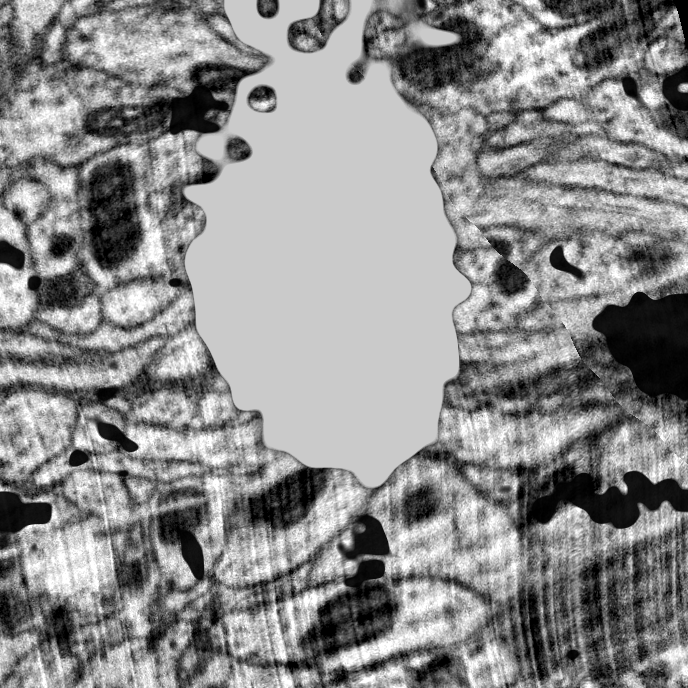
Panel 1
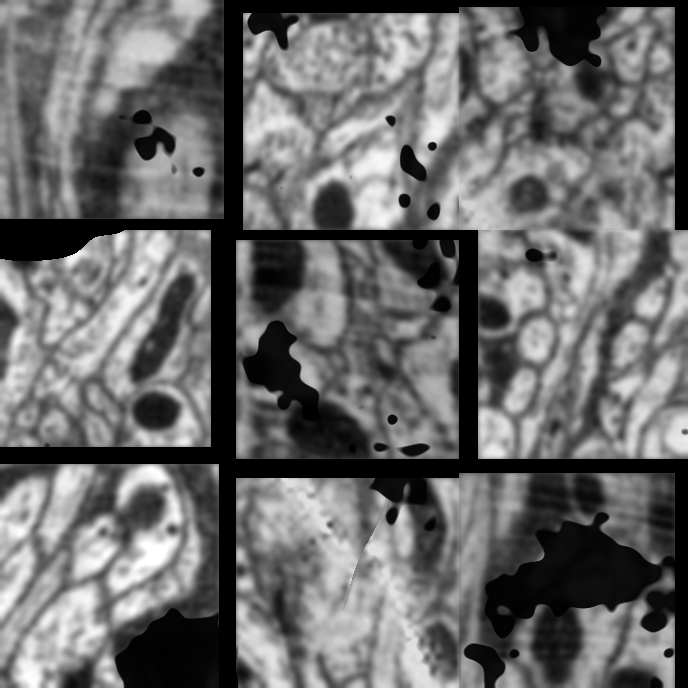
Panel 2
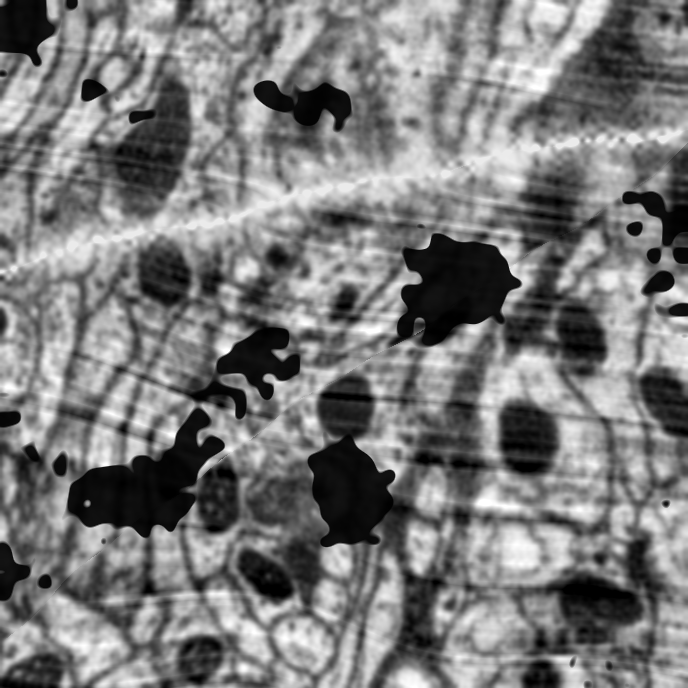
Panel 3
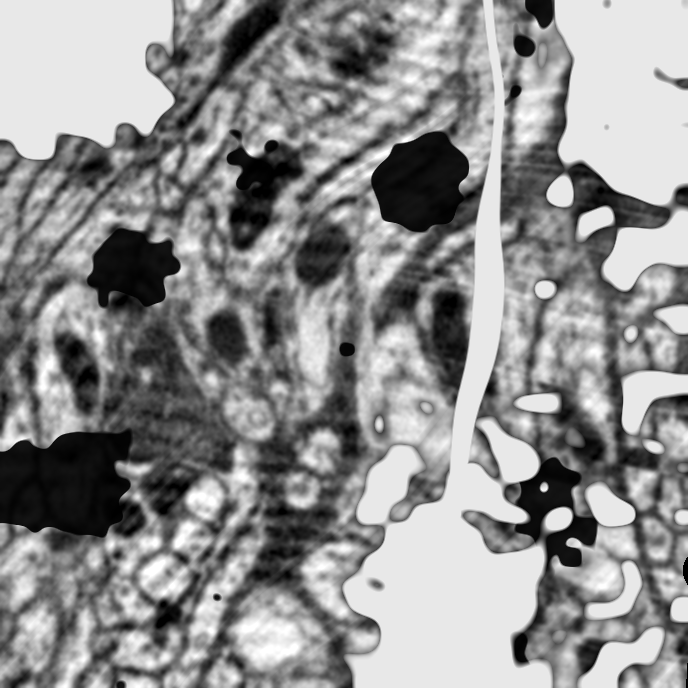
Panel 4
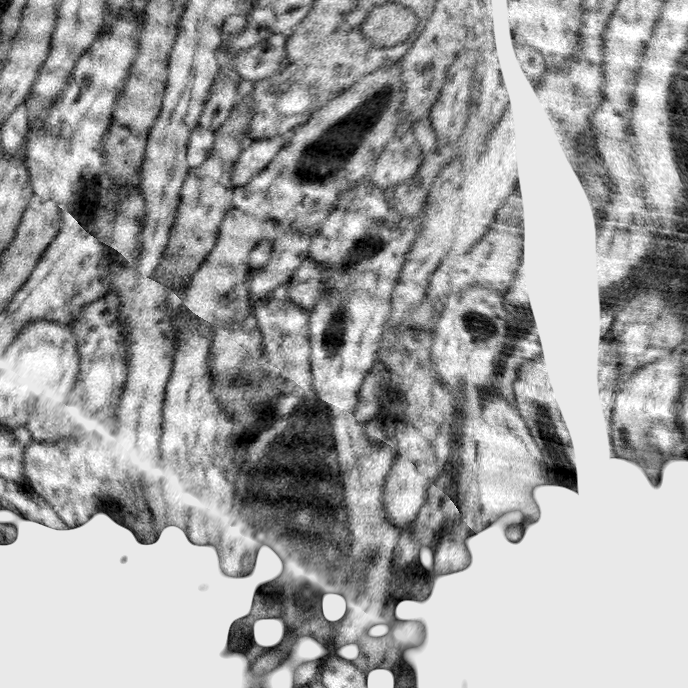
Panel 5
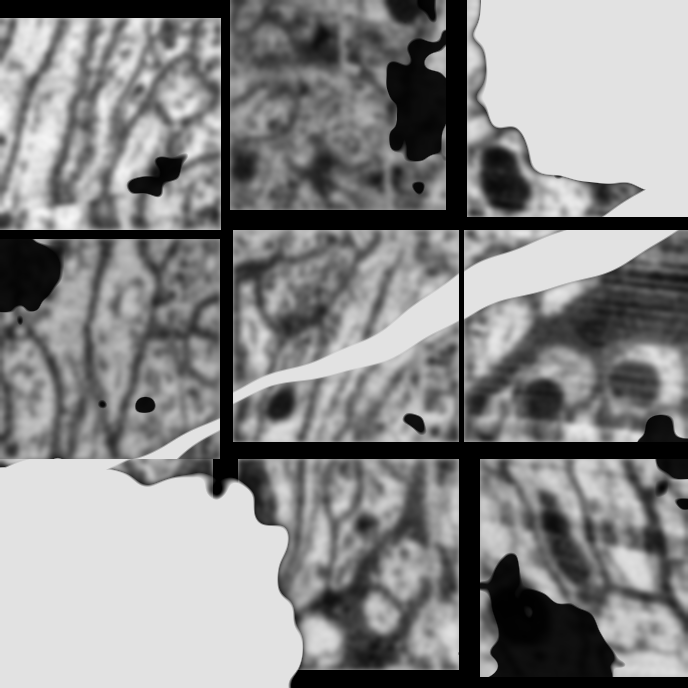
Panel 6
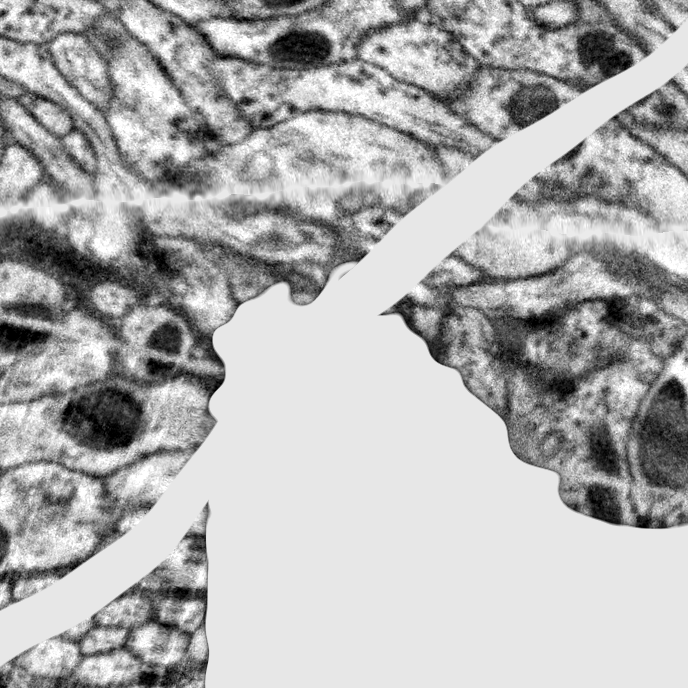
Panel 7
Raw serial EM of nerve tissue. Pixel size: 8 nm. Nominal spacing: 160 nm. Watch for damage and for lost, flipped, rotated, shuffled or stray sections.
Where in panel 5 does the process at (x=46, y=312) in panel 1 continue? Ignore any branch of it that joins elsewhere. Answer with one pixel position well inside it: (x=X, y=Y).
(x=345, y=683)

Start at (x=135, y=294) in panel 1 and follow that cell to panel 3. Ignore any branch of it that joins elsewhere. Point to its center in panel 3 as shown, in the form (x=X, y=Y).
(x=336, y=557)

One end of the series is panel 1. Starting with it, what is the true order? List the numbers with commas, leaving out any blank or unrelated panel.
1, 2, 3, 4, 5, 6, 7

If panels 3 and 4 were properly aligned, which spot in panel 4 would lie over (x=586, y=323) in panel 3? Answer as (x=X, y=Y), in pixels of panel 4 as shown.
(x=460, y=278)

